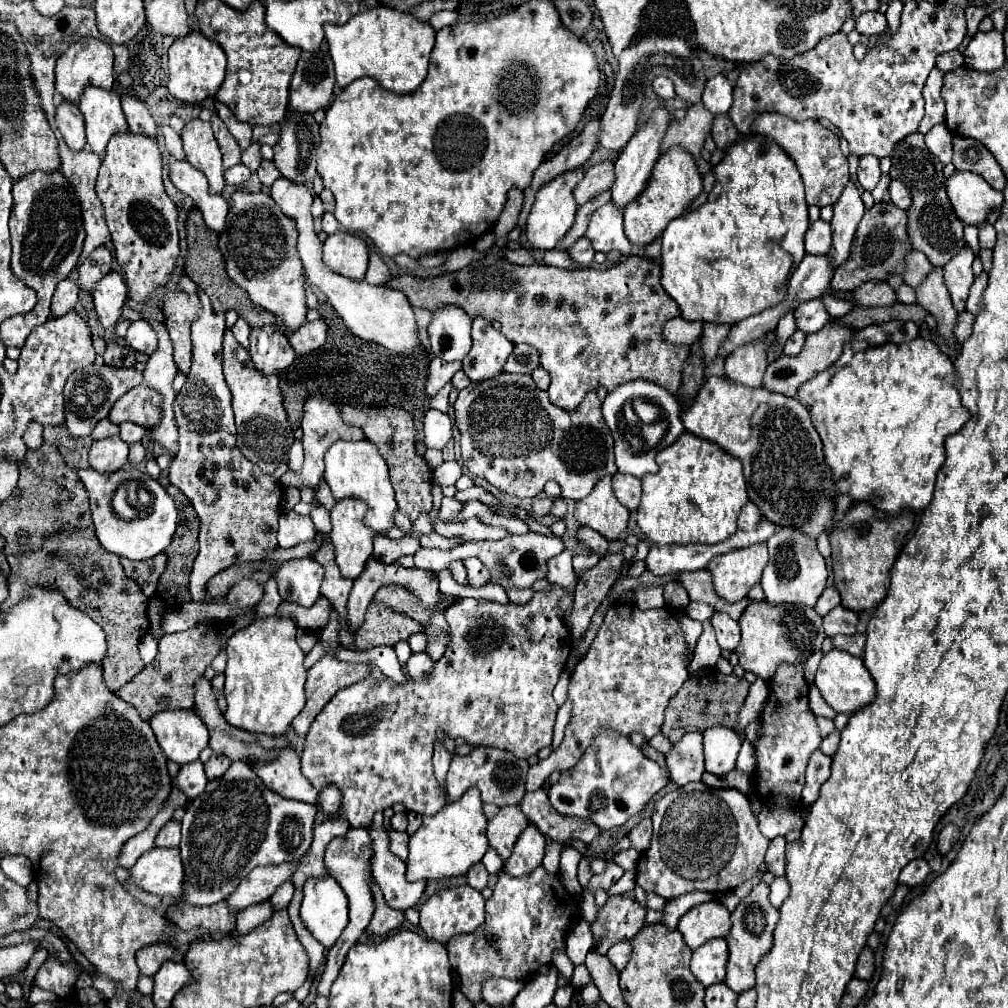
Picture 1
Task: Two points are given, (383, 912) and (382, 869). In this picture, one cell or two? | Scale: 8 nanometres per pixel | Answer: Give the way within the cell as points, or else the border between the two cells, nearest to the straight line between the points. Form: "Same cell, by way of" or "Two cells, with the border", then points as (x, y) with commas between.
Two cells, with the border (374, 880), (381, 888), (387, 905), (403, 912)

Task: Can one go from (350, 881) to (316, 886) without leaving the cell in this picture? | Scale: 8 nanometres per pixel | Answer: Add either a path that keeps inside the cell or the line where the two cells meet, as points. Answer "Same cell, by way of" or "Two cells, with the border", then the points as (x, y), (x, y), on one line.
Two cells, with the border (328, 876), (339, 882), (339, 885), (345, 890), (348, 899), (349, 924), (345, 927), (339, 938)

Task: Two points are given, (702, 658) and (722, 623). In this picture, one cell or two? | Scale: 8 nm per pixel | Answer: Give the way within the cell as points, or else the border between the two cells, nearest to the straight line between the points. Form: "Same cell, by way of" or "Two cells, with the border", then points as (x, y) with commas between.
Two cells, with the border (710, 620), (713, 624), (713, 629), (716, 633), (717, 641), (719, 642), (719, 645), (721, 646), (722, 650)

